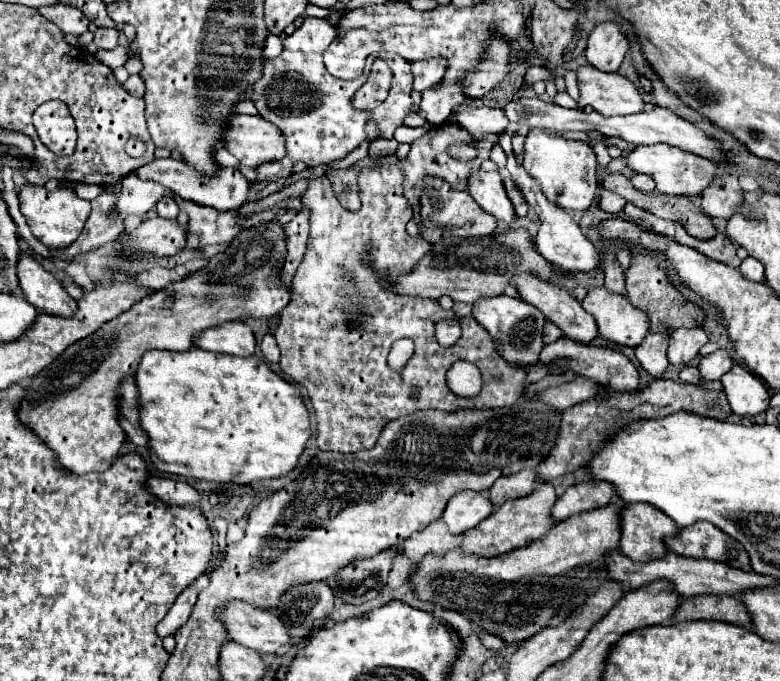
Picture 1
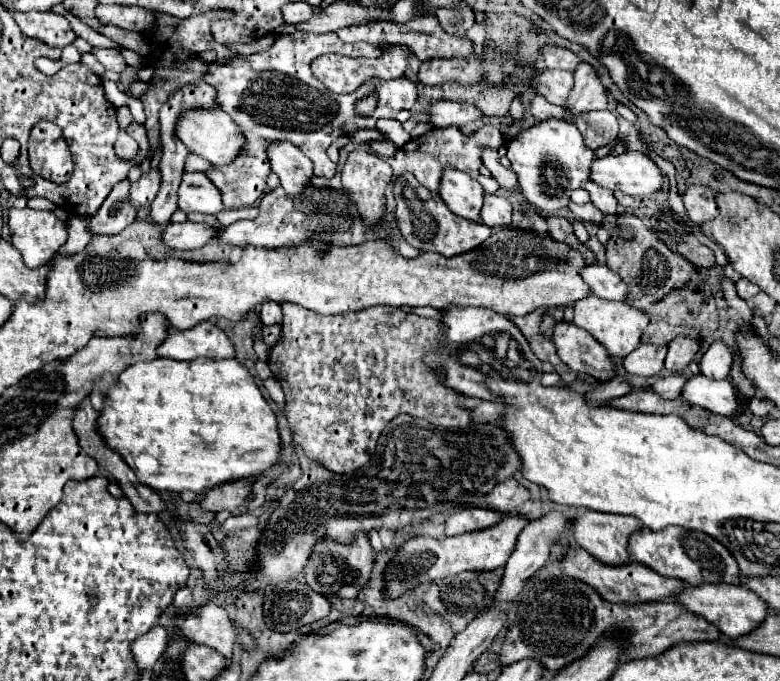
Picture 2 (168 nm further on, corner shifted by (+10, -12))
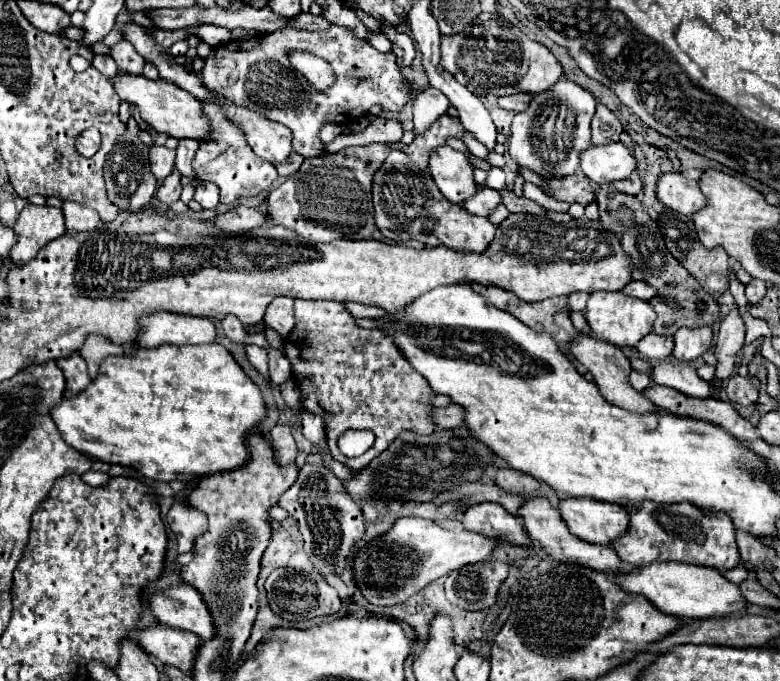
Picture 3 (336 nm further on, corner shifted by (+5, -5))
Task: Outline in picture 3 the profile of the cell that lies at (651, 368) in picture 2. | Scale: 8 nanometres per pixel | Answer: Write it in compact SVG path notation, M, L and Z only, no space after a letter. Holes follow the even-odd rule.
M648 333L636 345L636 353L638 353L638 357L648 359L648 361L664 361L664 359L670 359L672 347L674 347L672 337L662 337L662 335Z

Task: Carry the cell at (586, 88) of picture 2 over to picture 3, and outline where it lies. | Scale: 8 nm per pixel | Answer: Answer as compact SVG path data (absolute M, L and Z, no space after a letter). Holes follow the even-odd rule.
M560 79L548 91L536 95L528 107L512 121L508 153L520 165L544 179L572 175L580 167L580 151L590 147L590 119L596 113L596 99L574 81Z

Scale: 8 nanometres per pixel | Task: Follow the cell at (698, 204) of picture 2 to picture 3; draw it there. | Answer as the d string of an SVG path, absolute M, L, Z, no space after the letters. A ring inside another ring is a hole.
M680 173L662 175L658 179L656 195L668 209L682 215L694 215L706 203L698 181L688 179Z

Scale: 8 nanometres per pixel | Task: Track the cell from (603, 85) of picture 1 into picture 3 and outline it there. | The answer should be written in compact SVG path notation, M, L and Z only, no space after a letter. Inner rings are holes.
M480 13L476 17L476 23L472 23L470 29L452 35L452 37L442 37L442 47L440 47L440 65L454 75L458 83L464 83L470 87L474 95L512 95L512 93L544 93L552 83L556 83L560 77L564 77L562 65L556 61L556 57L538 41L532 41L524 31L514 27L510 21L500 17L498 13ZM464 51L464 69L458 65L458 59L462 57Z

